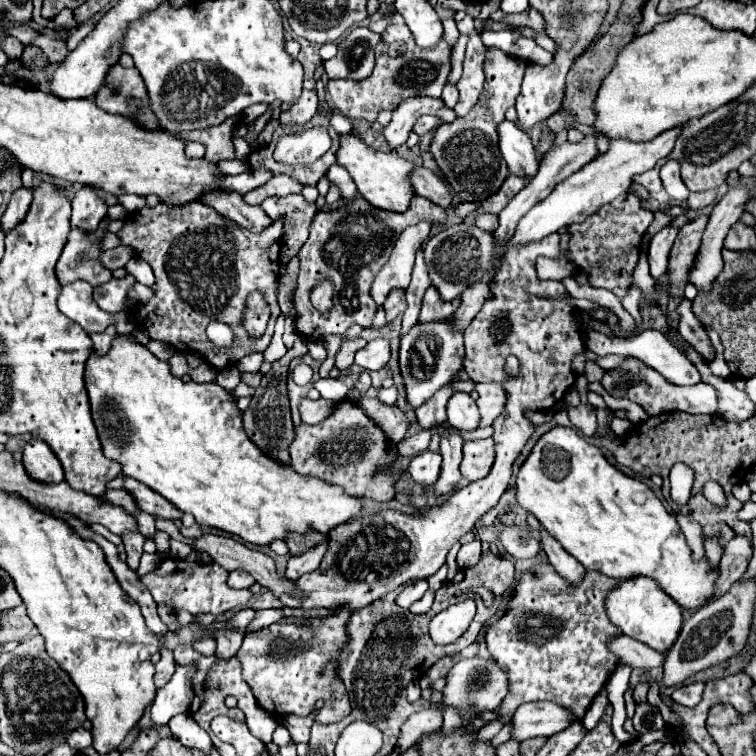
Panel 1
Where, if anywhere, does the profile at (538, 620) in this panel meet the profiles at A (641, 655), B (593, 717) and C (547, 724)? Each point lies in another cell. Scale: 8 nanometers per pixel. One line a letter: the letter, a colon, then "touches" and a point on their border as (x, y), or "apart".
A: touches (612, 651)
B: touches (592, 701)
C: touches (547, 700)

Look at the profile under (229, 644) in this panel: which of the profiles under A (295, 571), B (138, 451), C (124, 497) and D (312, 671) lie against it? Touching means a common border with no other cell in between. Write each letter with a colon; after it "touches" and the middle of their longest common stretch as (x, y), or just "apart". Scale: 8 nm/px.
A: apart
B: apart
C: apart
D: touches (240, 645)

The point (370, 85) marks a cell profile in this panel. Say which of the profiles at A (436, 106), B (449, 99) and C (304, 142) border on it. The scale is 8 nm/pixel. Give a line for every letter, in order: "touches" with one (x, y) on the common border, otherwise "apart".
A: touches (414, 96)
B: touches (443, 88)
C: apart

